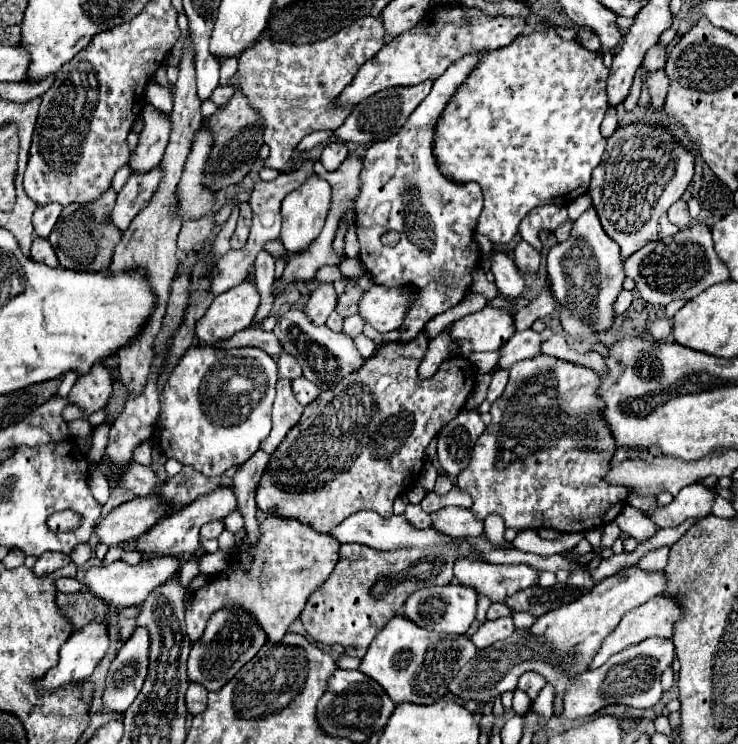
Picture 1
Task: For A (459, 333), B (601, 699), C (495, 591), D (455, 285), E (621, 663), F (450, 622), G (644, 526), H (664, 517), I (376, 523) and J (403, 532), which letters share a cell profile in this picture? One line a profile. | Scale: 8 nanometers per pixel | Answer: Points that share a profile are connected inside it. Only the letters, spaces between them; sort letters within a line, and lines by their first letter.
A
B E
C
D
F
G
H
I J

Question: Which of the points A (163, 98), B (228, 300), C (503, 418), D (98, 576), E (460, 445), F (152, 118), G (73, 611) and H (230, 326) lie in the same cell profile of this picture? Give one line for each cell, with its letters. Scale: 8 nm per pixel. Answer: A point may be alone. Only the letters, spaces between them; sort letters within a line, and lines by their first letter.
A
B H
C
D
E
F
G

